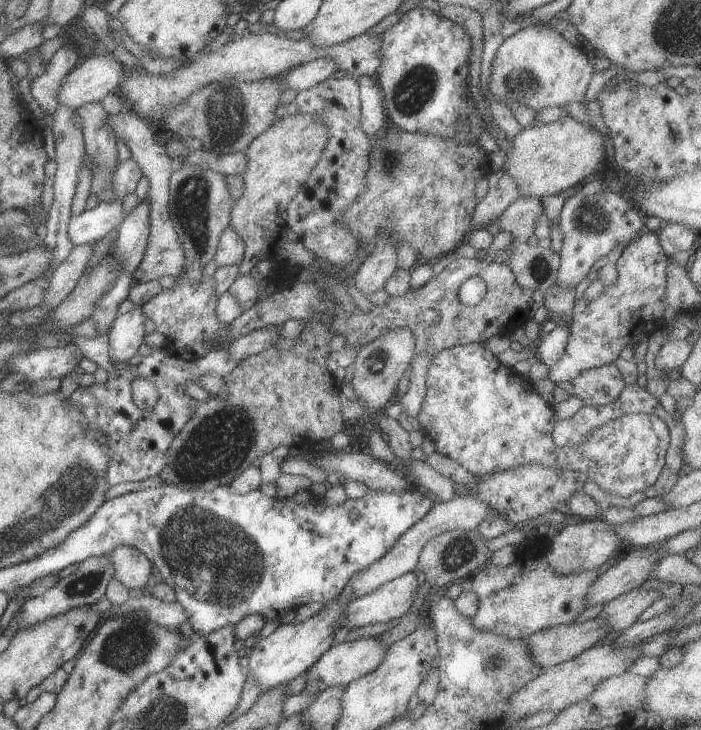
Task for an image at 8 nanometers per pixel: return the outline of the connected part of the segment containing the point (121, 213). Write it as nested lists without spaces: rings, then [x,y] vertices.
[[[120,197],[108,203],[102,201],[91,210],[71,215],[68,234],[75,245],[95,243],[112,231],[118,231],[126,215]]]

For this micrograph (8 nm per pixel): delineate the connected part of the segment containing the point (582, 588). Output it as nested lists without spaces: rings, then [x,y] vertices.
[[[528,538],[523,542],[520,553],[513,563],[503,567],[488,563],[471,575],[473,591],[479,598],[478,612],[471,618],[476,628],[492,631],[511,639],[527,639],[536,631],[574,623],[586,610],[587,592],[600,576],[601,571],[583,570],[569,575],[557,573],[545,559],[546,552],[551,548],[550,542],[549,538],[541,540]]]

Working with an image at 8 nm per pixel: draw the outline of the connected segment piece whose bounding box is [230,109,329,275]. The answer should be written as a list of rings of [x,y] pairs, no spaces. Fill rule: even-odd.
[[[292,109],[250,143],[245,152],[247,171],[242,175],[245,188],[242,196],[234,202],[230,219],[230,226],[245,244],[245,255],[239,264],[240,275],[250,273],[260,260],[275,261],[283,257],[286,232],[289,229],[287,206],[321,159],[328,139],[329,128],[326,123],[320,123],[314,115]]]

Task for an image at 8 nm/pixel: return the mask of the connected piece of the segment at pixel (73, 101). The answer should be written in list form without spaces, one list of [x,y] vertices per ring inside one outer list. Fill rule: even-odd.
[[[104,52],[84,58],[77,67],[72,69],[63,79],[59,88],[59,105],[77,109],[86,103],[101,101],[108,93],[116,93],[125,79],[125,66],[117,55]]]

